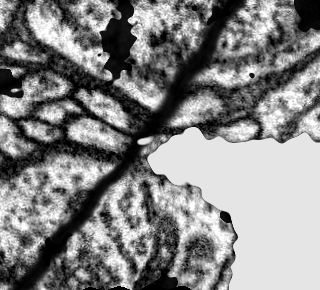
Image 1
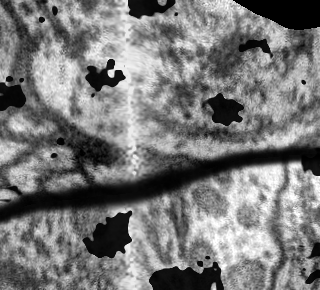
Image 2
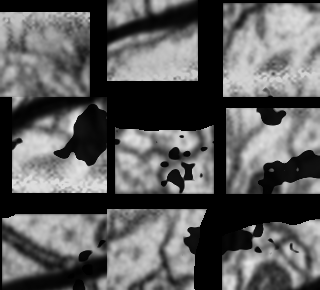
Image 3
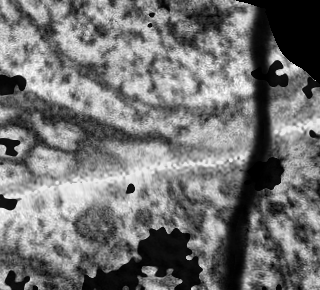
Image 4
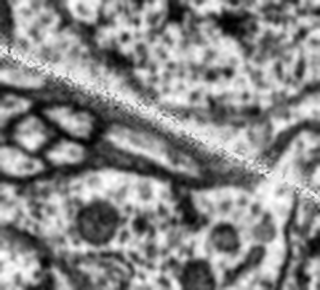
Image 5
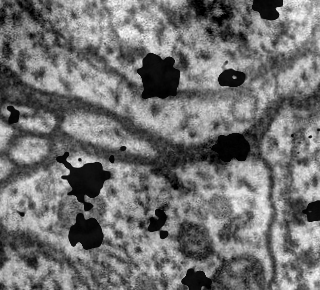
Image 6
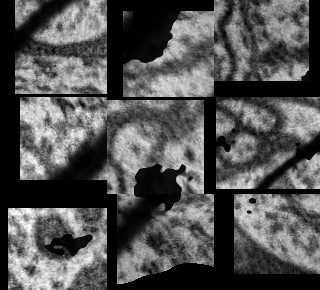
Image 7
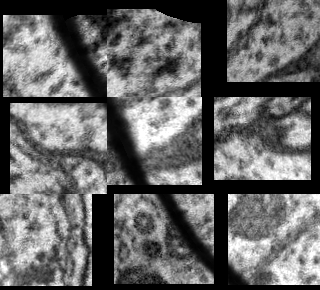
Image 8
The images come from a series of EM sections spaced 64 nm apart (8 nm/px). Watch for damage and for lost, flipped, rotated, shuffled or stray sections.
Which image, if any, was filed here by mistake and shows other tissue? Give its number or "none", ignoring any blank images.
3

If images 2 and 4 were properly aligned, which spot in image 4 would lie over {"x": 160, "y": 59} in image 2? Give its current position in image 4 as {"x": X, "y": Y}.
{"x": 121, "y": 42}

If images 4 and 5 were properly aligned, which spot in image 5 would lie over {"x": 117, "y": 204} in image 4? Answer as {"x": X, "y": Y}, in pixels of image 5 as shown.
{"x": 119, "y": 211}

